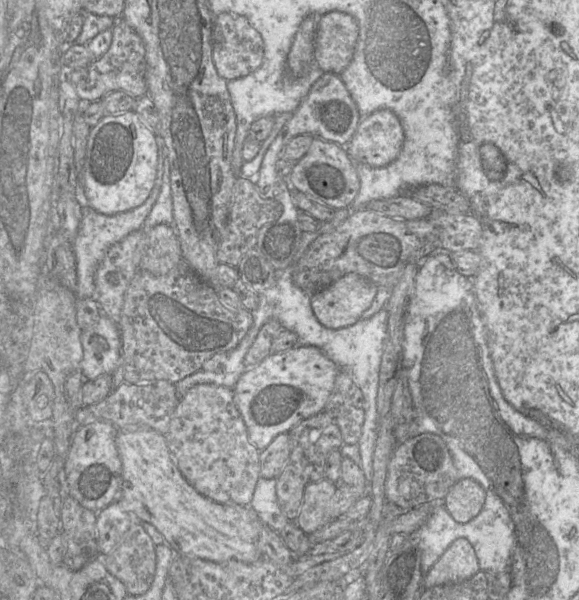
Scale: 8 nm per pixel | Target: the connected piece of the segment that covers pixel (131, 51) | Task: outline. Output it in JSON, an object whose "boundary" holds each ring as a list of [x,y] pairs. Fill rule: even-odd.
{"boundary":[[[122,17],[115,18],[113,38],[107,52],[80,68],[64,68],[64,78],[74,87],[83,102],[100,100],[113,91],[125,91],[135,98],[147,95],[145,47],[141,37]]]}

